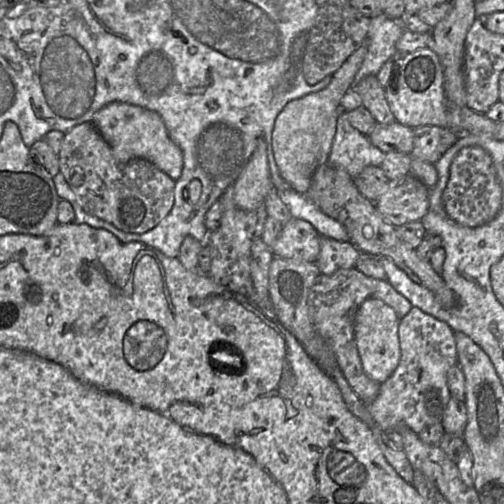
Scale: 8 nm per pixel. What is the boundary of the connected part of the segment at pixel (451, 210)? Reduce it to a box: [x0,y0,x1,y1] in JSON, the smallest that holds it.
[442,146,503,227]

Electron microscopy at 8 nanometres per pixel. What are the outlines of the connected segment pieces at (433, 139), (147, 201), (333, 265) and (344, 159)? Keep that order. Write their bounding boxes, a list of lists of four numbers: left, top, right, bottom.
[[411,125,459,164],[58,122,175,234],[314,236,362,275],[328,111,385,178]]

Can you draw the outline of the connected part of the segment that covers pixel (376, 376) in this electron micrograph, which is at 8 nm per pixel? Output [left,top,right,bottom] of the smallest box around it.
[355,298,400,384]

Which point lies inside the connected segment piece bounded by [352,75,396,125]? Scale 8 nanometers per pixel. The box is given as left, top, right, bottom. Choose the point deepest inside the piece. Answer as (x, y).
(371, 92)

